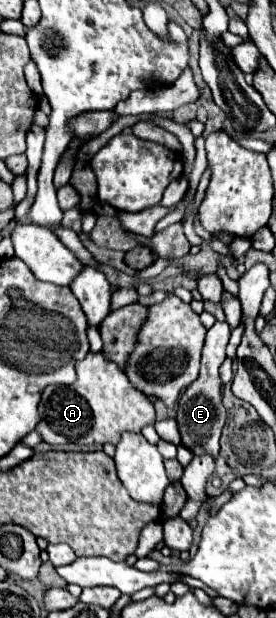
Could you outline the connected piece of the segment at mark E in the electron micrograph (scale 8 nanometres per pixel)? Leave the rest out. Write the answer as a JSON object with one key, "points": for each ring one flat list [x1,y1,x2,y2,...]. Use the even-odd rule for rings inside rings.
{"points":[[215,322,211,330,207,330,203,354,201,354,201,374,199,378,185,390,185,394,179,400,179,410,177,410,177,424,181,430,183,444,189,446,195,454,219,454,219,436,221,428,225,424,227,412,221,404,221,380,219,380,219,366,225,360,225,346,229,338,229,324,227,322]]}

